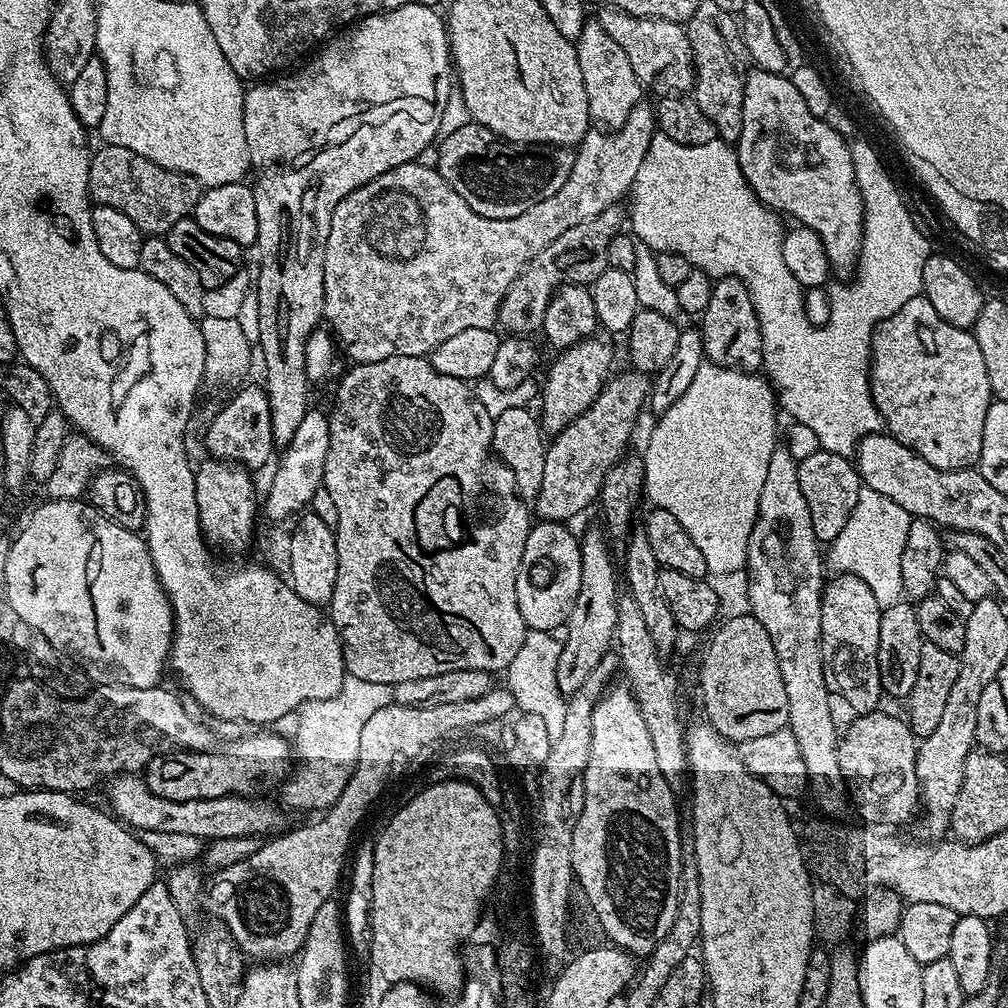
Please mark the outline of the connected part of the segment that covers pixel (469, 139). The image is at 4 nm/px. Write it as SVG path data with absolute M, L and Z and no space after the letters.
M475 122L461 124L458 130L447 133L443 139L439 141L440 153L434 161L436 171L460 195L462 202L470 206L470 210L495 220L514 218L530 210L530 206L550 198L550 194L558 194L558 190L566 186L566 178L570 178L570 170L576 161L572 148L557 148L551 144L515 144L512 140L495 136L490 129Z

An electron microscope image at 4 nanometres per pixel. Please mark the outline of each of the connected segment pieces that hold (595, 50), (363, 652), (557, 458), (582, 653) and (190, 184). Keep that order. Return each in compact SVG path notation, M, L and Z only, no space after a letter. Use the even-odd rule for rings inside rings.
M599 22L585 23L582 34L574 41L578 54L578 66L582 66L582 86L586 86L586 102L588 103L588 115L597 125L608 130L615 130L623 124L624 119L634 110L634 106L641 103L642 85L639 78L634 74L634 66L630 66L630 58L626 58L626 50L610 38L610 34L602 28Z
M391 356L390 358L382 358L378 362L370 362L369 364L356 364L345 374L340 380L340 385L336 388L336 405L333 406L332 412L327 413L328 429L330 430L330 450L326 450L326 466L324 467L324 483L323 488L330 492L331 500L333 500L335 509L338 510L338 522L334 527L336 533L336 545L338 546L338 578L334 582L334 594L330 601L330 619L332 625L335 626L337 634L340 636L341 645L344 649L344 671L348 676L354 678L362 678L362 682L382 682L383 684L397 684L398 682L411 682L414 678L430 678L430 674L446 674L446 670L486 670L493 674L503 673L510 666L510 662L514 662L514 654L518 654L518 650L522 647L526 625L522 618L522 610L518 610L518 594L516 593L516 579L518 578L518 570L522 562L522 554L526 546L526 538L530 527L530 519L528 520L528 512L530 516L530 508L521 497L517 496L516 483L514 482L514 474L504 465L504 461L493 456L492 446L492 422L493 413L488 413L488 408L471 392L469 385L458 378L450 378L448 374L438 374L438 370L434 370L431 359L422 356ZM472 488L492 488L492 492L500 492L500 496L504 496L504 544L473 544L465 536L465 521L462 515L456 510L456 492L472 492Z
M627 370L620 372L607 379L604 388L589 408L566 426L565 430L557 434L547 445L544 457L546 466L542 469L542 486L538 490L534 501L534 512L541 521L544 522L569 522L575 518L579 512L587 510L591 504L597 503L600 488L604 485L606 474L613 465L622 459L628 444L628 438L636 426L636 419L640 416L640 407L645 407L650 396L650 376L646 372Z
M596 528L590 529L585 536L582 536L578 544L578 555L582 558L582 576L580 577L580 584L576 588L578 590L576 605L573 606L572 612L566 621L568 633L562 636L560 653L558 654L558 666L556 667L558 686L561 692L565 694L576 692L582 686L582 682L586 682L590 670L594 670L594 666L598 666L598 662L602 662L602 658L609 655L610 649L614 644L616 623L618 622L618 610L616 609L616 601L618 599L616 572L618 576L618 568L612 565L611 550L613 551L605 533L601 529L599 532Z
M101 143L88 161L88 195L97 205L120 210L148 236L164 236L174 222L189 219L196 211L202 185L192 176L171 172L168 168L126 150L126 146Z

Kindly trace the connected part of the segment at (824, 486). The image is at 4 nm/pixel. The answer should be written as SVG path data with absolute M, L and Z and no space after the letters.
M819 450L799 461L798 486L802 486L802 498L806 498L806 506L810 506L810 522L814 526L817 540L836 540L846 527L846 522L850 522L850 514L854 514L854 506L862 487L855 463L847 456Z

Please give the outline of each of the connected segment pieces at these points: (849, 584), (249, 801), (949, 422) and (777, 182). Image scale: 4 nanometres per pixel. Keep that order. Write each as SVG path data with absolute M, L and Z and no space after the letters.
M840 574L835 577L837 580L832 580L823 585L822 599L820 601L820 653L824 659L824 674L828 677L829 689L837 697L841 696L850 707L853 708L853 713L863 714L866 712L877 711L881 707L882 693L880 691L880 671L878 670L878 622L880 621L880 613L882 611L879 602L874 598L874 594L870 590L870 586L866 586L866 582L862 582L860 576L849 576Z
M136 774L113 776L109 784L112 784L108 788L108 800L113 808L111 811L132 830L168 831L192 835L201 842L209 842L239 836L264 838L279 833L285 827L283 814L270 801L264 800L268 798L223 796L201 800L166 800L154 795L148 783Z
M923 295L914 297L910 302L906 302L906 306L902 306L902 310L894 310L894 314L890 314L890 318L883 320L874 330L868 381L870 382L872 401L889 436L917 452L922 458L926 458L926 462L930 462L930 466L938 466L942 470L957 472L960 468L979 465L982 454L982 426L986 426L986 410L992 405L994 397L990 378L986 374L986 362L982 362L982 350L978 350L978 342L969 329L950 326L950 322L938 318L938 310L934 310L934 306L930 306L930 302L925 300Z
M753 67L746 78L744 105L742 106L742 134L735 145L740 169L751 186L752 193L767 208L785 217L793 216L797 225L804 225L821 236L829 262L837 269L855 269L860 259L862 234L864 233L864 207L862 194L854 178L854 162L849 141L839 136L837 129L827 119L810 114L806 101L798 94L794 82L787 76Z

